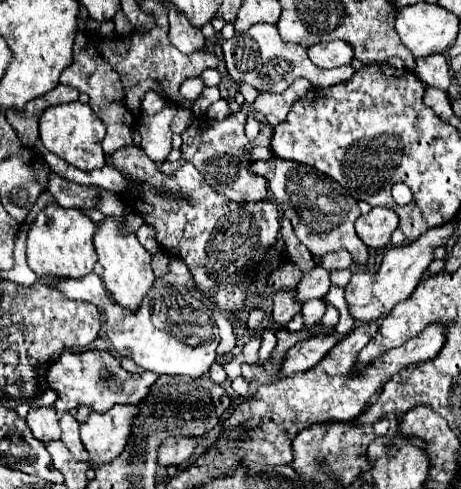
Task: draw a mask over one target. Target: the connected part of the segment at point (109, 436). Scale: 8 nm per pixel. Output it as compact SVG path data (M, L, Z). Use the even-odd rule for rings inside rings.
M112 406L108 412L100 412L100 414L94 412L88 418L88 422L80 424L80 438L82 438L84 448L90 454L88 462L92 466L110 464L110 462L114 462L122 454L122 450L124 450L124 446L128 442L130 430L132 430L132 416L136 414L136 410L138 410L136 406Z

